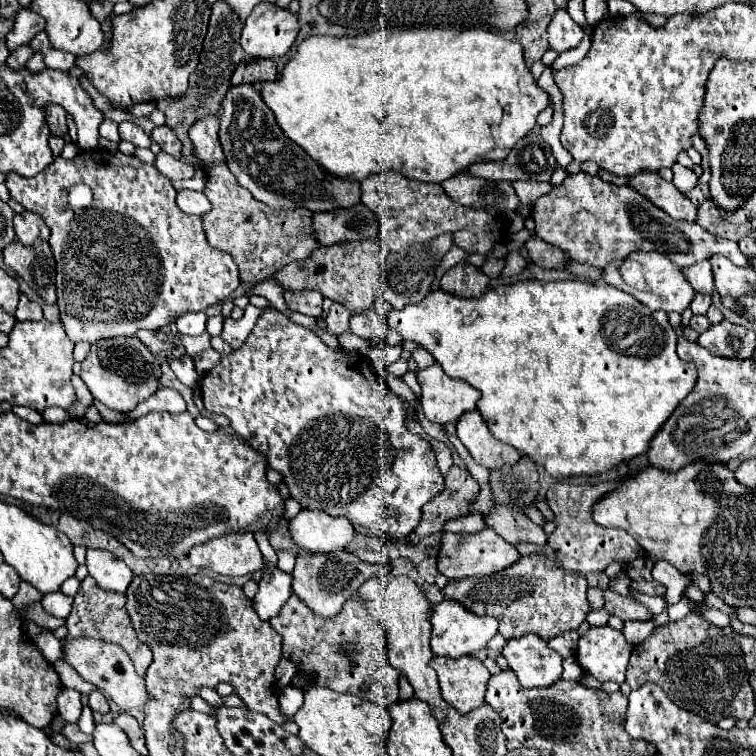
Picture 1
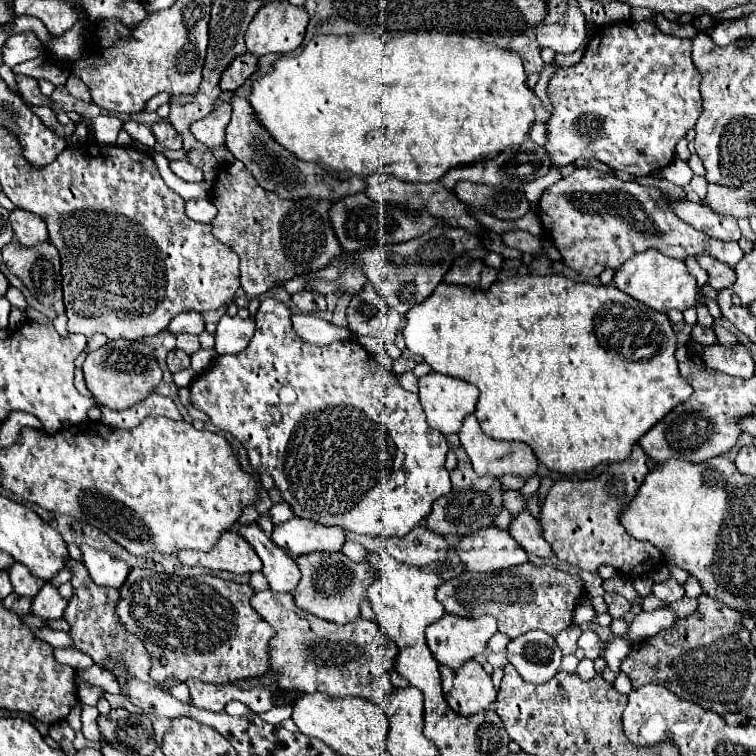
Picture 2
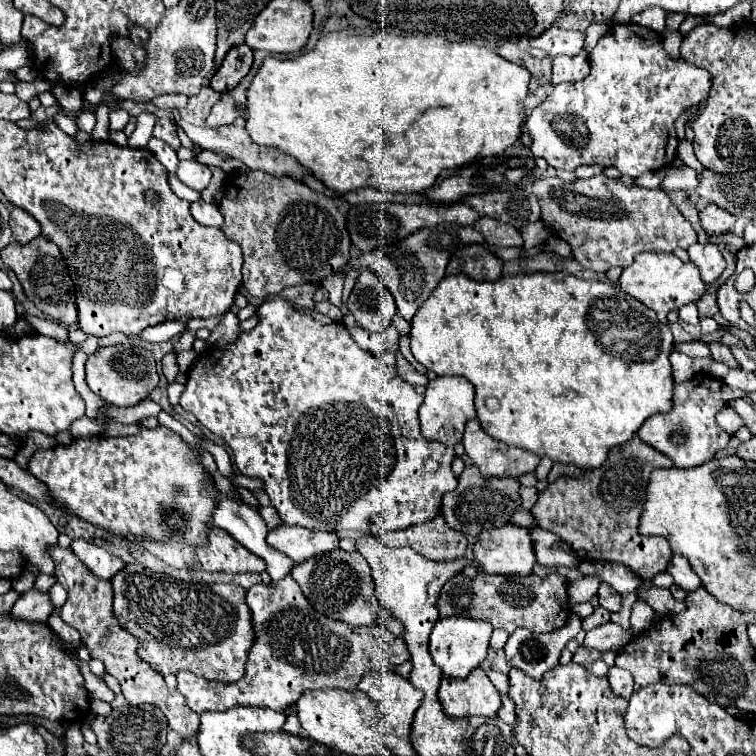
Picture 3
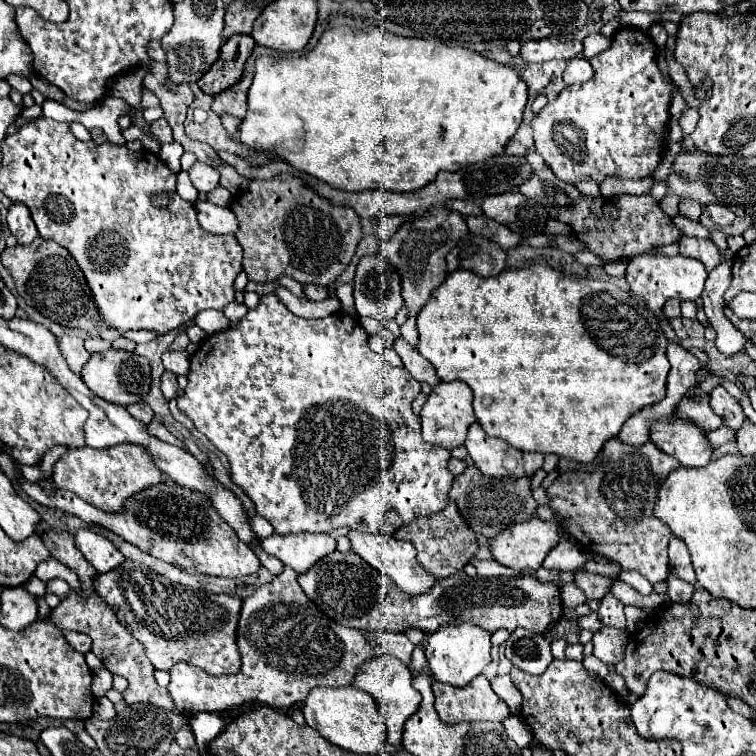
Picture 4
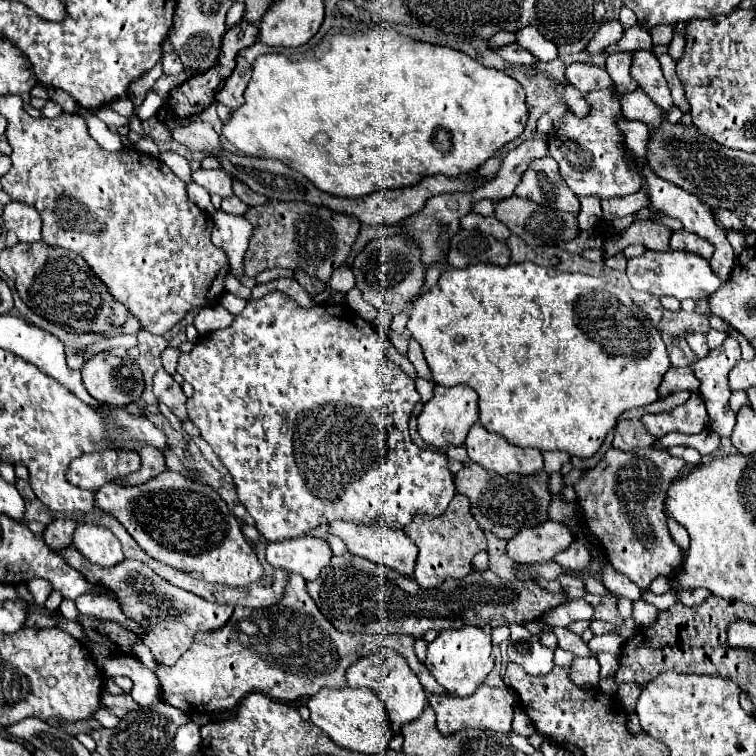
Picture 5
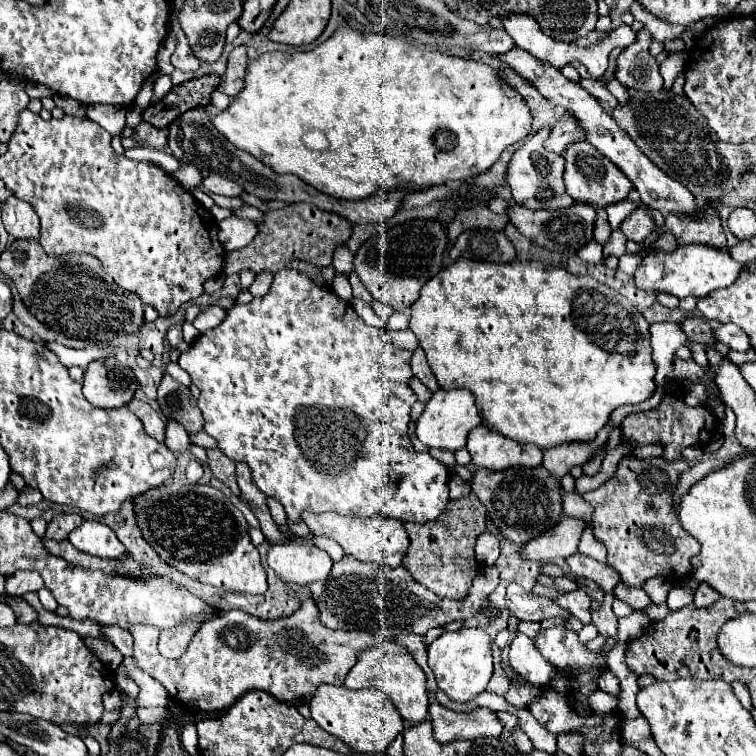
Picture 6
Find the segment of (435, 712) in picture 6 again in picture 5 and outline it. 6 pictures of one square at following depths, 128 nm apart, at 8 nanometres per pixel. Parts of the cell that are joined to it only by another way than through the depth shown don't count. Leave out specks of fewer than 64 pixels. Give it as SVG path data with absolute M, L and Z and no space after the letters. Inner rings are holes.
M482 684L472 696L458 698L458 696L428 696L428 702L432 710L436 712L436 724L438 730L448 736L464 728L480 728L480 730L492 730L492 732L510 732L512 724L512 712L518 704L516 694L510 688L490 688Z

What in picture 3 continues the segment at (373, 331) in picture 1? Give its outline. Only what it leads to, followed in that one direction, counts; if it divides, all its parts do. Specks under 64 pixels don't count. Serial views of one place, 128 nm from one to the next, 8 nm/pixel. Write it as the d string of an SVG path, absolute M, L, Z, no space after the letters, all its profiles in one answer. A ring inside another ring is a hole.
M364 268L348 298L348 310L356 316L362 328L382 330L390 326L392 316L396 314L396 302L388 288L380 284L380 278Z

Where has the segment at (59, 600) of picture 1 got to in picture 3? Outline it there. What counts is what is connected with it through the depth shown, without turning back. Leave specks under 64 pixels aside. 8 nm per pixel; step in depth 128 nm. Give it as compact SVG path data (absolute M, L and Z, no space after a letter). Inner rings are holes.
M28 590L20 594L10 610L12 618L26 620L26 622L46 622L52 612L54 612L54 606L48 594L42 594L38 590Z

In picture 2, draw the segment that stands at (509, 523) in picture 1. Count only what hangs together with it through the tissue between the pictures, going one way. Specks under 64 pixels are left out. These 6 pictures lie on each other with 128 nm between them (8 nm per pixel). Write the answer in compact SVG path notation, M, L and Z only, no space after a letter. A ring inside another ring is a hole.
M522 510L518 516L514 516L514 522L510 524L508 532L516 538L516 542L528 554L534 554L540 558L552 558L554 556L552 548L548 548L548 542L542 536L542 528L540 528L538 520L528 510Z

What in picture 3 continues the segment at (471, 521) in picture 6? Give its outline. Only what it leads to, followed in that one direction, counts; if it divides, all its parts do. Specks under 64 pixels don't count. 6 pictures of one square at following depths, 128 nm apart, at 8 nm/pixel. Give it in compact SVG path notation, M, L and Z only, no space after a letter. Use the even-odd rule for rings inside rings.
M436 516L424 524L416 524L412 528L396 530L380 534L378 540L392 546L408 546L420 556L426 556L430 560L454 560L464 558L464 552L468 548L468 540L462 532L456 532L454 528L448 528L444 516Z

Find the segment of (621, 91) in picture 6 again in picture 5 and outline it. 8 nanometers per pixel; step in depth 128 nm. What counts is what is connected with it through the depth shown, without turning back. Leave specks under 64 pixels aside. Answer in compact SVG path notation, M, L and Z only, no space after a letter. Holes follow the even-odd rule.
M570 64L566 66L566 80L580 92L594 90L614 90L614 82L606 70L592 64ZM638 88L638 92L624 94L624 98L618 98L618 102L620 102L622 114L626 118L638 118L644 124L648 124L650 130L654 130L662 120L660 108L656 104L652 104L652 100L644 92L640 92L640 88Z

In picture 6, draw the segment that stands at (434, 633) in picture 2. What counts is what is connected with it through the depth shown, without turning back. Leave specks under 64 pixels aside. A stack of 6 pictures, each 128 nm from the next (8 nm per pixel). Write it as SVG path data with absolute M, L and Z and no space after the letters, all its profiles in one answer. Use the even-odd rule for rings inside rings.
M460 628L456 632L444 632L440 638L436 638L430 646L428 646L428 666L432 668L438 688L454 702L468 702L472 698L476 698L480 692L486 690L488 680L492 676L492 650L490 650L492 642L490 636L480 630L480 628Z

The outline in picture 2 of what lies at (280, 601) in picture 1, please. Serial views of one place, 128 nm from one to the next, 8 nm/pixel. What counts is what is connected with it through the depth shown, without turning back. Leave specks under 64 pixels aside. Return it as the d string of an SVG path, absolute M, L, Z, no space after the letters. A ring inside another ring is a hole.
M258 522L240 524L236 526L238 534L256 550L260 560L264 562L262 574L268 578L272 592L292 592L300 580L300 568L294 562L294 558L276 546L260 528Z

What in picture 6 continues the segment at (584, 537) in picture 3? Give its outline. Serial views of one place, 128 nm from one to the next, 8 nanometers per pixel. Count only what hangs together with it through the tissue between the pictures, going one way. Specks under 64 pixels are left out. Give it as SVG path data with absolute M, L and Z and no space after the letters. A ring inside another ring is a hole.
M626 456L620 460L616 476L612 476L598 490L586 492L584 500L594 506L592 514L592 532L598 542L602 542L608 550L608 564L616 568L628 586L642 586L648 578L662 576L668 580L682 580L692 572L692 556L700 552L700 544L680 528L676 520L678 506L674 506L674 490L678 480L690 466L686 460L664 460L664 458L648 458L636 460L634 456Z

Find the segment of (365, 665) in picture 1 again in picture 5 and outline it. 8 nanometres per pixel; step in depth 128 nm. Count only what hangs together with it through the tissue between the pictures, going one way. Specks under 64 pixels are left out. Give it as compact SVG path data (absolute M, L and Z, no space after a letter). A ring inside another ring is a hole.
M290 574L290 584L286 586L284 598L264 610L250 610L250 608L234 608L232 618L218 630L212 632L196 632L194 644L188 652L180 656L180 660L174 666L156 666L156 676L162 682L162 700L174 708L184 712L218 713L234 708L244 696L250 692L264 692L266 696L278 700L278 702L294 702L304 696L314 696L320 688L342 688L346 686L346 668L356 662L362 656L368 656L380 648L394 648L400 652L408 666L416 672L422 686L428 694L446 694L444 688L434 680L434 676L428 672L428 668L418 660L414 652L414 636L408 634L348 634L338 632L332 628L332 624L322 616L314 600L306 592L306 580L298 574Z

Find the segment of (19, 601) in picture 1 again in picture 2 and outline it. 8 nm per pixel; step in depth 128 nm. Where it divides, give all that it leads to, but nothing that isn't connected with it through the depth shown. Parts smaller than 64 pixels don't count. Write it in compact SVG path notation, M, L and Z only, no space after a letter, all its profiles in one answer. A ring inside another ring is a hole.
M14 564L8 570L8 574L10 574L10 582L14 586L14 592L20 594L20 596L32 598L44 586L44 582L36 580L32 574L28 574L28 570L22 564Z

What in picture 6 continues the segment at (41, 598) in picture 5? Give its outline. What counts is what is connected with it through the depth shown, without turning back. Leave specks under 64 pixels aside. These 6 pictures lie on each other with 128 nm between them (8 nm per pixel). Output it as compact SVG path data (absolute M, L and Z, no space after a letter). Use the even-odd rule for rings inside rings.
M18 570L12 576L6 578L6 592L10 596L22 596L24 592L30 590L40 590L44 582L40 582L40 574L34 570Z

